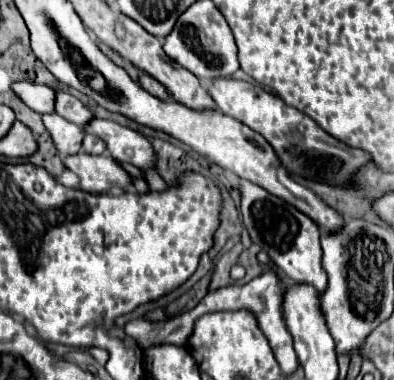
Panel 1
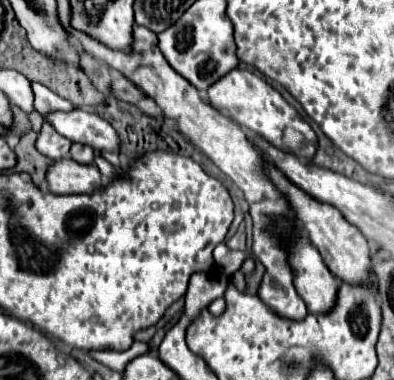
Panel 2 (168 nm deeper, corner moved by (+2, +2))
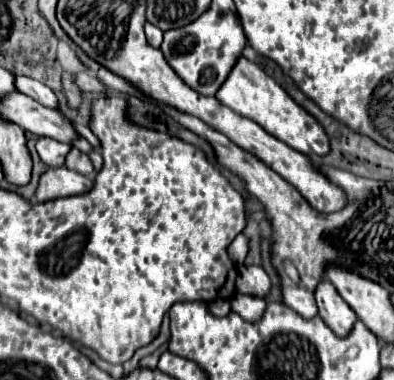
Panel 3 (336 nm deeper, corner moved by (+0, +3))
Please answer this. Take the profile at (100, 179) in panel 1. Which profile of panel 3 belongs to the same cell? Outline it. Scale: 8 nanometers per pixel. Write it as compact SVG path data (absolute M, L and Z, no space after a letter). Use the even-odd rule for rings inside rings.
M57 167L57 169L47 169L41 175L35 199L47 201L47 199L57 199L57 197L87 193L91 189L93 189L93 181L89 177L67 167Z

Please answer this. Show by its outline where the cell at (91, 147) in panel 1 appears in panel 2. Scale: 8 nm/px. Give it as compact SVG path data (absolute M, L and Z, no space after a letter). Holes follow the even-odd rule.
M73 144L71 146L71 158L79 164L93 164L93 150L91 150L91 146Z

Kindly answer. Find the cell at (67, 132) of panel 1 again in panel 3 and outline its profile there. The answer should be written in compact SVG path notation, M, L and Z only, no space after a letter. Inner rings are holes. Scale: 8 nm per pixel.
M51 137L37 139L37 153L39 153L41 161L47 163L49 167L65 165L65 157L67 157L69 149L71 149L69 143L61 143L61 141L55 141Z

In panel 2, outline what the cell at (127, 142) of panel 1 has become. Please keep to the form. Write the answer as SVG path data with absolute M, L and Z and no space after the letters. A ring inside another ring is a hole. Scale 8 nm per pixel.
M73 108L71 112L49 112L43 120L71 142L87 144L93 150L117 150L119 138L111 124L97 114Z

